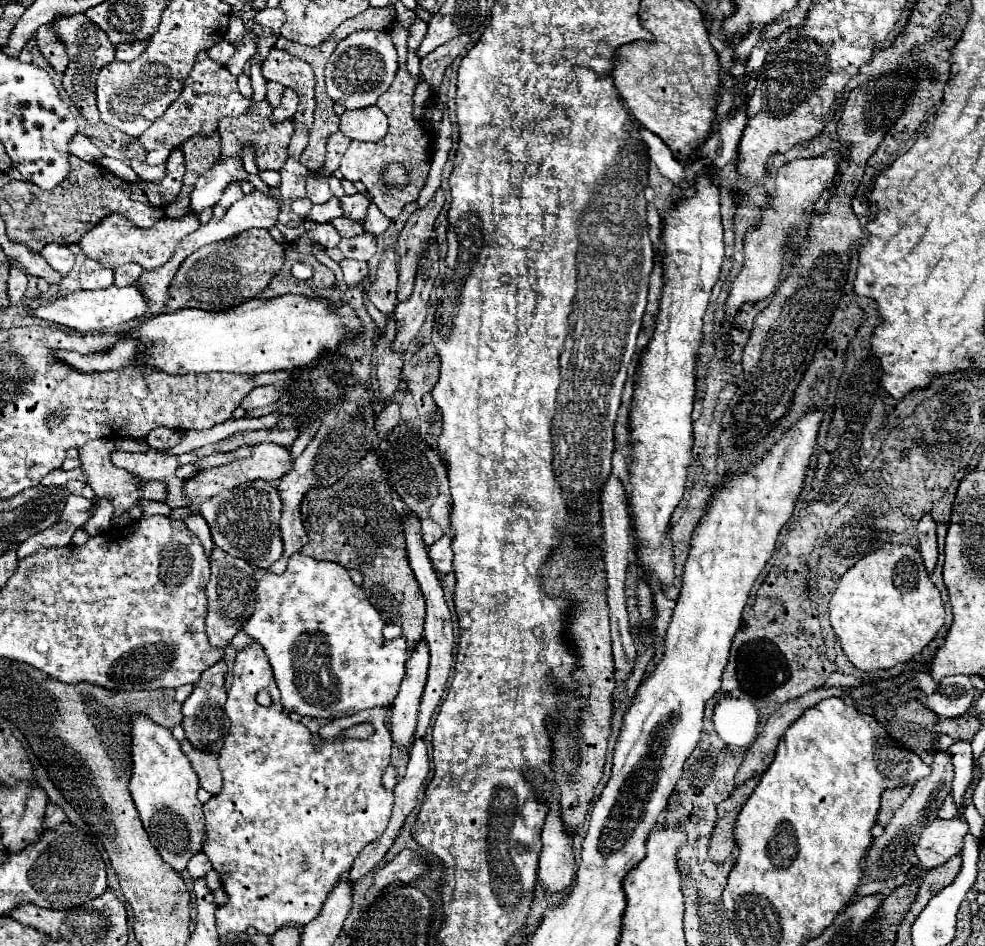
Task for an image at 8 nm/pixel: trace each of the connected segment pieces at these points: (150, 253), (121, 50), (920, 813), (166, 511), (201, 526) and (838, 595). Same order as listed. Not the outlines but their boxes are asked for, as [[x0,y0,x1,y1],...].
[[79,215,201,269],[115,41,147,61],[863,751,953,881],[143,501,173,517],[183,509,215,555],[829,545,945,671]]

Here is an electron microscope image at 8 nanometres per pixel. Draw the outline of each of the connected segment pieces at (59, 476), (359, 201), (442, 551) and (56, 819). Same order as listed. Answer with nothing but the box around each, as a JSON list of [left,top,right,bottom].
[[41,469,85,485],[341,193,373,223],[429,535,453,575],[43,803,67,829]]

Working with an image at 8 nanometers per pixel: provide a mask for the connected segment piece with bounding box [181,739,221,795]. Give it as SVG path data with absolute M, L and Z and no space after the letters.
M187 739L181 743L181 749L191 759L193 767L195 767L195 771L199 775L201 787L205 791L209 791L211 795L217 795L221 791L221 771L219 771L217 755L195 749Z

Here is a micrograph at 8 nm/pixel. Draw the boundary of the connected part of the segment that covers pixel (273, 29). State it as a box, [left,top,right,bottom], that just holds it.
[245,7,283,35]

